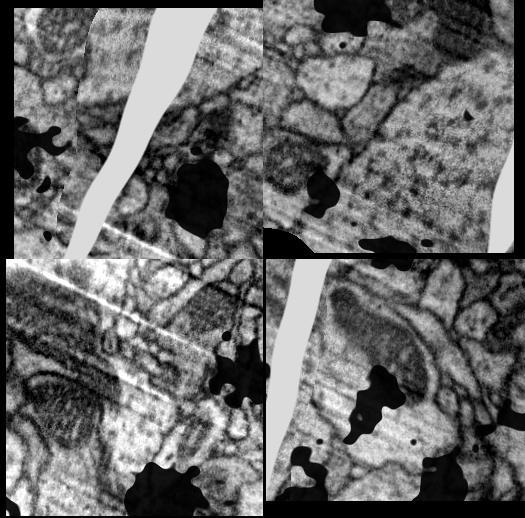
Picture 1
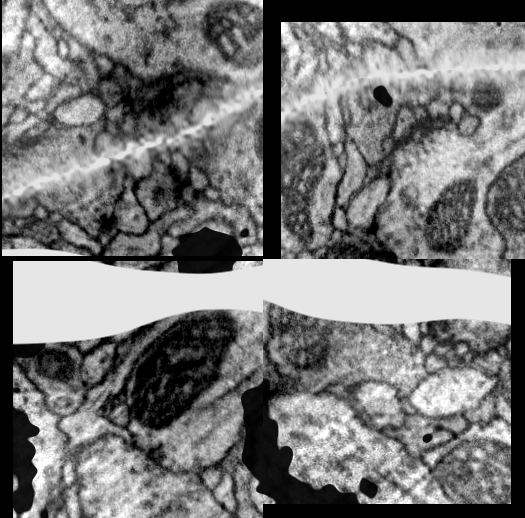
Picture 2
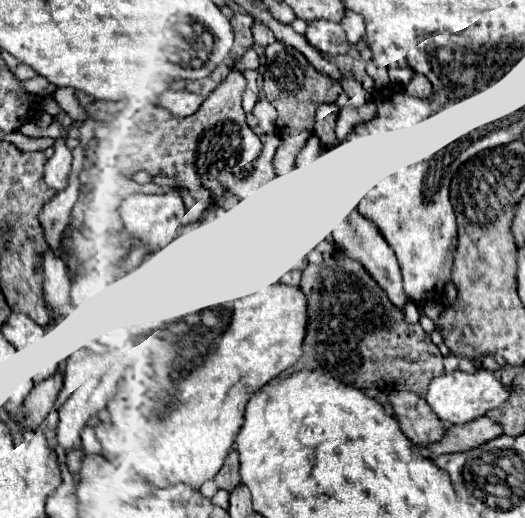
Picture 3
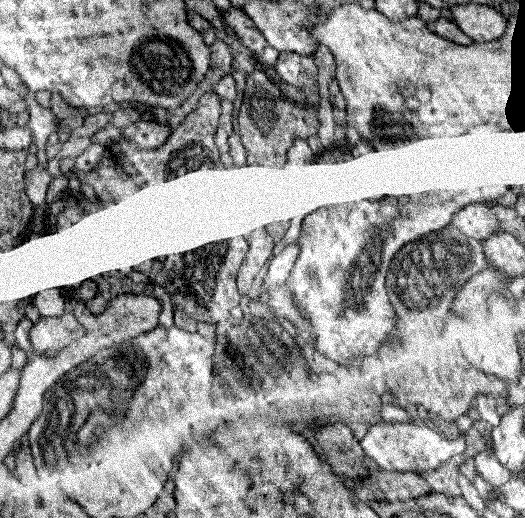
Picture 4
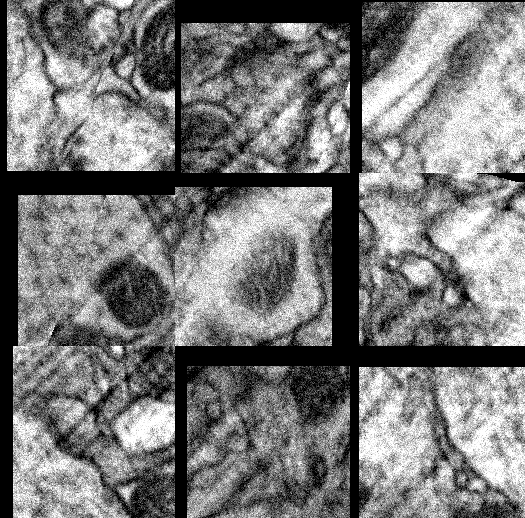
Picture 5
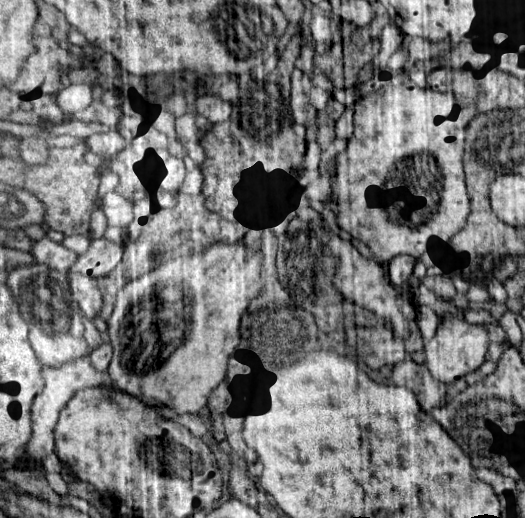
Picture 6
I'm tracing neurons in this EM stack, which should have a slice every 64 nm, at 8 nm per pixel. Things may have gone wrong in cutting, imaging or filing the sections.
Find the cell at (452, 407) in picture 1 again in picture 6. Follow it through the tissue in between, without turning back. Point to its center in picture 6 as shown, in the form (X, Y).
(100, 358)

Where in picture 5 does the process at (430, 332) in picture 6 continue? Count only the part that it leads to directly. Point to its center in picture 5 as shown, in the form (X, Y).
(120, 389)

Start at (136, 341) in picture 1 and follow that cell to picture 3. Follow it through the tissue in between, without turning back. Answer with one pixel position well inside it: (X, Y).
(350, 117)

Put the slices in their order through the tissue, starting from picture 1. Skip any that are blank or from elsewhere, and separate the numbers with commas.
1, 3, 4, 2, 5, 6

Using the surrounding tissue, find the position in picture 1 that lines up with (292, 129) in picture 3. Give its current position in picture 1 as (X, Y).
(201, 369)

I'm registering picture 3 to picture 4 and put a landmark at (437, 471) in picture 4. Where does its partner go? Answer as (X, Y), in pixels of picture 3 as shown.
(500, 410)

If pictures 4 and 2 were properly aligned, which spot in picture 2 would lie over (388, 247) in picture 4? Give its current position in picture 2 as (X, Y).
(485, 175)

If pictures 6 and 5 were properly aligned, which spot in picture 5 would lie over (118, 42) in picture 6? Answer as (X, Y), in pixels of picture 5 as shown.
(519, 493)

